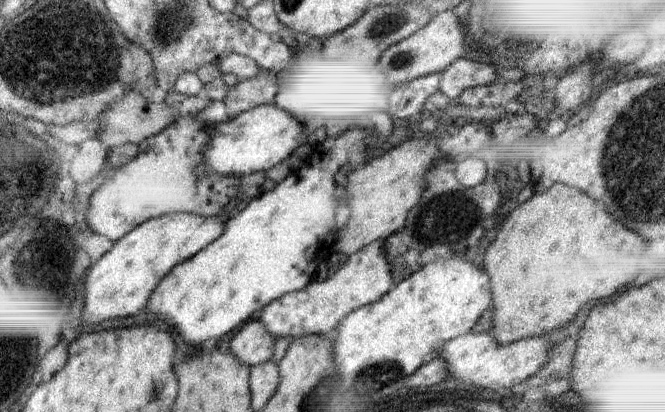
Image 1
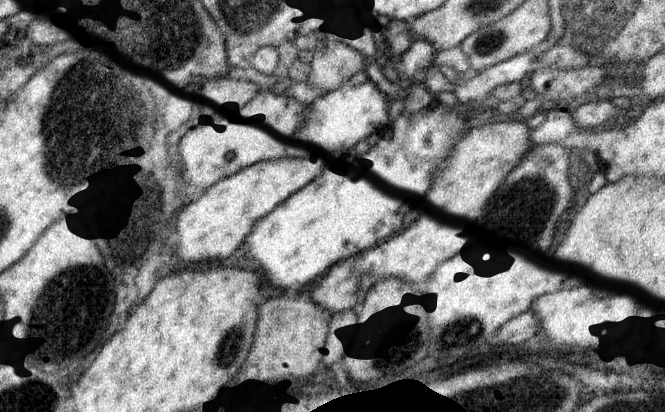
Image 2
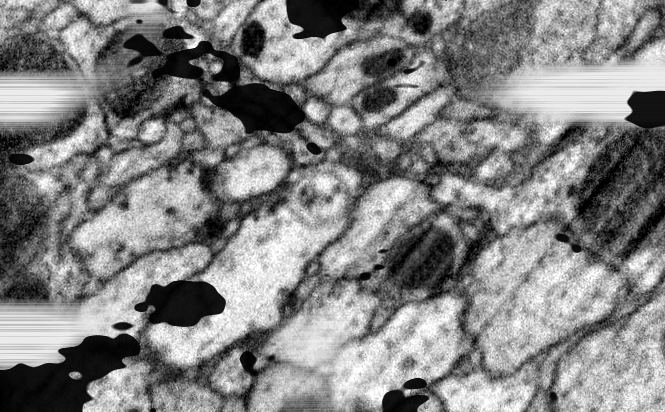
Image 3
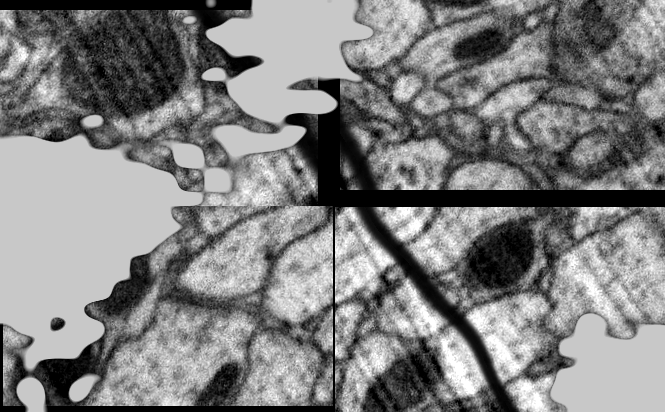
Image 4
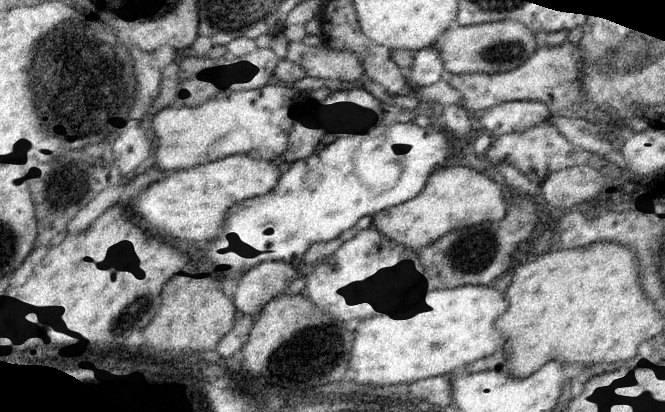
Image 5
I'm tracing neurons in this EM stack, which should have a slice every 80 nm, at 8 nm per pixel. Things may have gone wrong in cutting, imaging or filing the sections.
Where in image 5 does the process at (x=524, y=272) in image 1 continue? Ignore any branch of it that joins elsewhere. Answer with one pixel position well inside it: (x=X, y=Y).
(x=584, y=306)

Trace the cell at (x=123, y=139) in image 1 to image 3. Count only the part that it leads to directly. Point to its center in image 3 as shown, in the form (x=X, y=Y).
(x=124, y=167)

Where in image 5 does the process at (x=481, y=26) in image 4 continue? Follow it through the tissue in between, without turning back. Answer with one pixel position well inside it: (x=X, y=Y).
(x=503, y=46)

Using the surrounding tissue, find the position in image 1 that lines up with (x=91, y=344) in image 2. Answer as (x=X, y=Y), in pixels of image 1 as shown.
(x=23, y=390)

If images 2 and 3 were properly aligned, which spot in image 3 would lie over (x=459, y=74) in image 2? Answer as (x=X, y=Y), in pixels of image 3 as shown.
(x=344, y=135)

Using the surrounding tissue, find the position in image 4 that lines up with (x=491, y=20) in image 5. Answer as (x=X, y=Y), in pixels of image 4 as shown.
(x=470, y=13)

